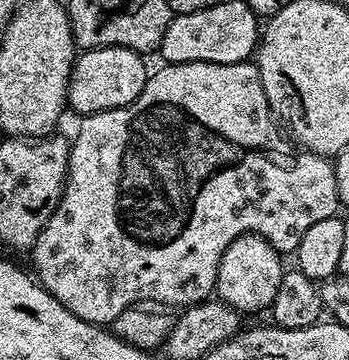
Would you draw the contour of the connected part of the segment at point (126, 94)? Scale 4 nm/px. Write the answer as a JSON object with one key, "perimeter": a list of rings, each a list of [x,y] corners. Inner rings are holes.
{"perimeter":[[[118,46],[78,53],[73,63],[73,75],[69,81],[68,109],[74,110],[77,116],[84,116],[131,105],[145,87],[147,77],[145,61],[146,59],[136,50]]]}

